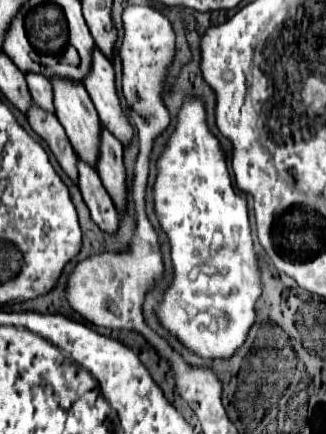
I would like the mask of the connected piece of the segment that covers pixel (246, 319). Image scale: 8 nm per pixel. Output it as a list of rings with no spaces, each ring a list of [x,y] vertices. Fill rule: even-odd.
[[[208,86],[208,90],[210,90],[210,94],[212,94],[212,110],[206,110],[206,116],[204,116],[204,104],[202,104],[202,100],[196,100],[194,97],[188,97],[186,102],[184,102],[184,106],[182,106],[182,110],[180,110],[180,114],[178,114],[178,126],[176,126],[176,132],[172,134],[172,138],[170,138],[170,142],[168,142],[168,146],[162,150],[160,158],[156,161],[156,166],[158,167],[158,182],[156,182],[156,214],[158,214],[158,218],[160,218],[160,224],[162,224],[162,228],[164,228],[164,232],[168,234],[168,238],[170,238],[170,246],[172,246],[172,262],[174,262],[174,280],[172,280],[172,284],[170,284],[170,288],[166,290],[166,294],[164,294],[164,300],[158,304],[158,316],[162,318],[162,324],[184,344],[184,346],[188,346],[192,352],[196,352],[198,356],[202,356],[204,360],[212,360],[212,358],[230,358],[240,346],[242,346],[242,342],[246,340],[246,334],[248,334],[248,330],[250,330],[250,326],[254,324],[254,318],[256,318],[256,300],[260,298],[260,270],[258,270],[258,266],[256,266],[256,252],[254,252],[254,246],[252,246],[252,234],[250,234],[250,224],[254,224],[254,229],[256,229],[256,219],[254,218],[254,210],[253,210],[253,200],[251,196],[247,196],[248,199],[248,208],[246,208],[246,198],[244,196],[238,196],[236,194],[236,190],[234,190],[234,186],[232,186],[232,182],[230,182],[230,174],[229,172],[233,172],[232,170],[232,145],[230,141],[224,138],[216,124],[215,124],[215,116],[214,116],[214,108],[216,106],[216,96],[214,91]],[[208,118],[214,118],[214,130],[216,130],[216,134],[212,132],[212,128],[208,130],[208,126],[206,126],[206,121],[208,123]],[[216,232],[220,232],[222,234],[222,246],[216,250],[216,252],[212,252],[212,240],[214,240],[214,234]]]

